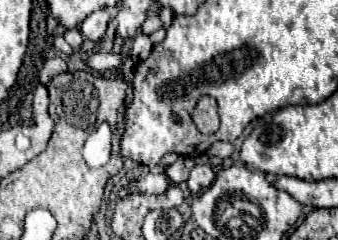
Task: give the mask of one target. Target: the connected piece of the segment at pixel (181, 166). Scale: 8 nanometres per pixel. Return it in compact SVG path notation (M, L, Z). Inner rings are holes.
M179 156L179 158L177 158L177 162L175 162L175 164L171 164L165 172L167 172L167 176L169 176L169 180L171 180L171 182L181 184L181 182L185 182L185 180L189 178L189 174L191 174L193 166L195 166L195 160L193 160L191 156Z

